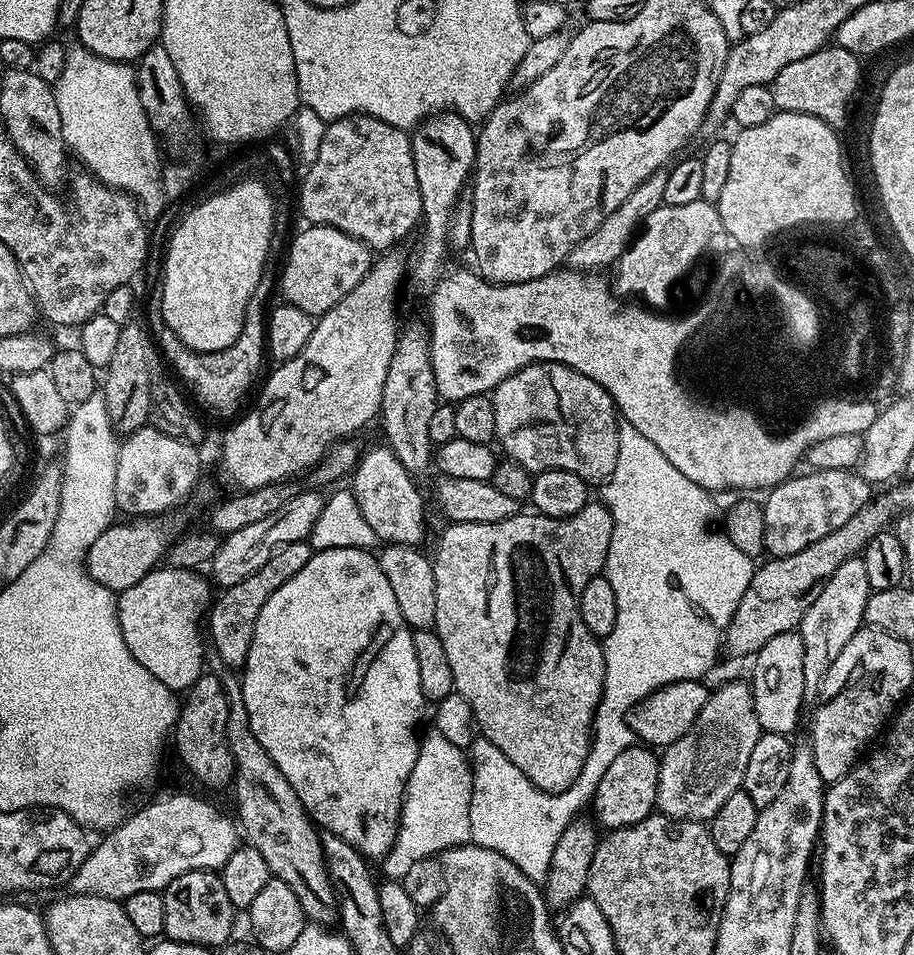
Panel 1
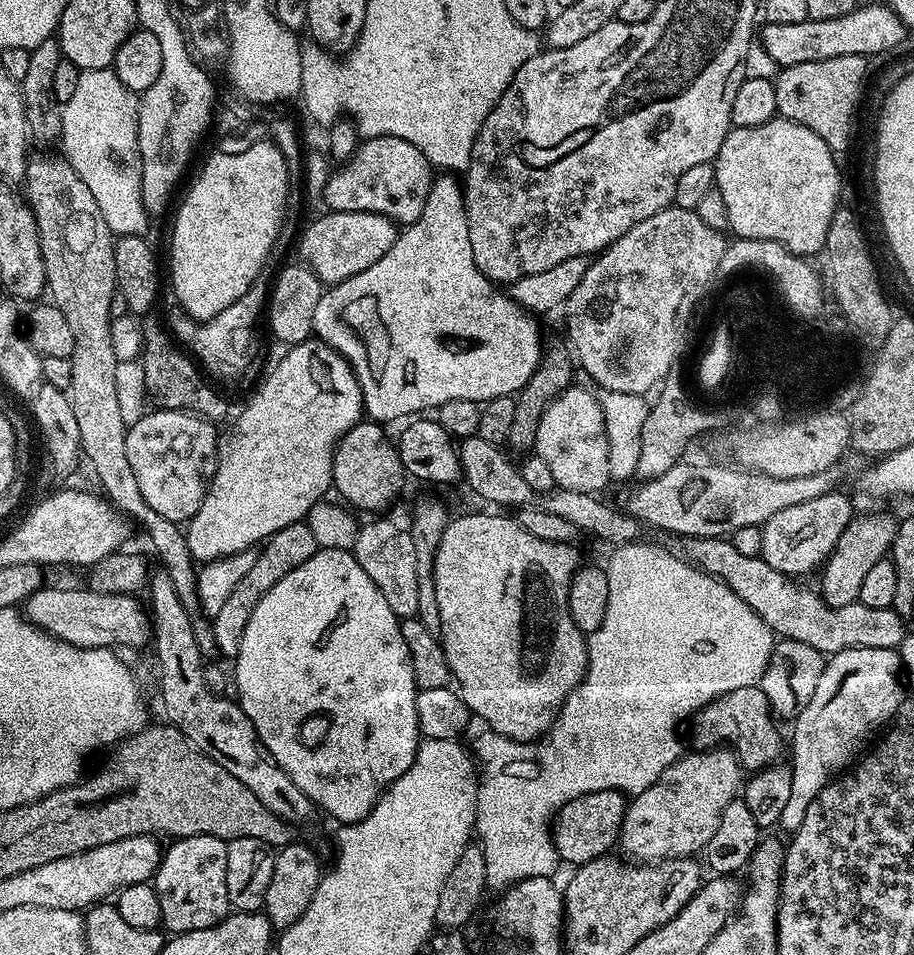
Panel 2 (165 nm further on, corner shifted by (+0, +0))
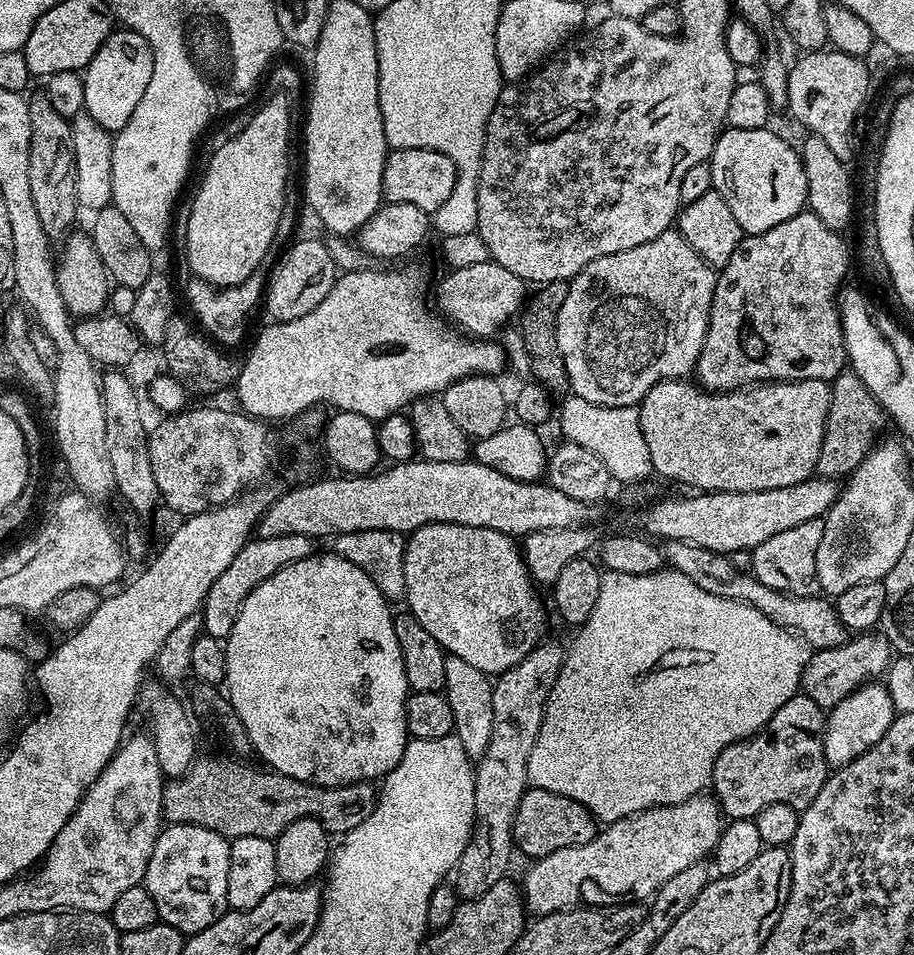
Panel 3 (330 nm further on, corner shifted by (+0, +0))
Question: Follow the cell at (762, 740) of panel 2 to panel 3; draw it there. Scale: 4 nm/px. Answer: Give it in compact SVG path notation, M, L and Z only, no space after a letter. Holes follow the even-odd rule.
M797 694L790 697L774 714L774 718L759 732L754 733L747 740L728 744L714 762L710 785L721 813L728 820L751 820L766 806L790 804L803 810L810 802L814 802L814 798L818 798L818 790L822 790L822 786L830 775L830 769L824 757L825 723L825 709L820 708L818 702L814 702L809 696Z

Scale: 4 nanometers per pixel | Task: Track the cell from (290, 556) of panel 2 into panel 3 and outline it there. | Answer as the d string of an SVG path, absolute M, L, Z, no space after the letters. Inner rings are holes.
M282 534L278 538L252 538L243 544L234 554L234 562L226 566L226 570L210 586L202 605L202 628L207 635L227 641L228 635L234 630L234 624L246 598L266 578L270 578L278 570L290 566L294 562L302 562L313 555L313 537L302 534Z

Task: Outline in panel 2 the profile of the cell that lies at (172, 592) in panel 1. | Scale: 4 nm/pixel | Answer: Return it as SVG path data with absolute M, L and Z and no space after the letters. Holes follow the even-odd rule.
M45 586L24 601L22 612L26 619L37 628L41 628L52 636L57 636L62 642L73 644L79 648L115 649L116 644L121 644L124 648L140 648L144 643L149 643L152 640L152 621L149 609L141 601L140 605L138 600L135 595L92 592L86 586L81 586L81 588Z

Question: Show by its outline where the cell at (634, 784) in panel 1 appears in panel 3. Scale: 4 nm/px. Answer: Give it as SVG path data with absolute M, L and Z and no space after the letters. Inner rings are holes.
M529 787L518 802L518 810L512 823L512 843L528 855L539 858L554 854L554 850L566 850L590 842L598 831L598 821L591 810L574 798L554 794L550 790Z

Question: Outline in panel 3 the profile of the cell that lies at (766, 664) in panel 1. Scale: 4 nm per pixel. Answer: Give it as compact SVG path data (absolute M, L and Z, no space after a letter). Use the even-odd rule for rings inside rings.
M856 634L836 648L821 648L809 655L804 673L800 676L803 695L809 696L818 706L830 710L842 702L855 688L875 681L888 668L894 649L882 634Z

